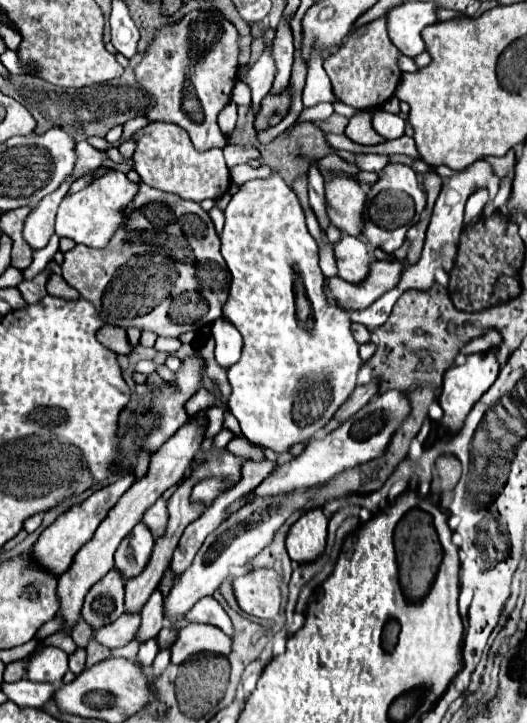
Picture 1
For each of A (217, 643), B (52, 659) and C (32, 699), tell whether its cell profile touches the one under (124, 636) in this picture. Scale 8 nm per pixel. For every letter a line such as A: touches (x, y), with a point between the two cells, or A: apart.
A: apart
B: apart
C: apart

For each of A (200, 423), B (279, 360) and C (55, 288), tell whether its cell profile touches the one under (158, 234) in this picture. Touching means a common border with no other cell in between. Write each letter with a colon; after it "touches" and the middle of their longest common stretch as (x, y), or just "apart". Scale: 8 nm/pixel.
A: apart
B: touches (228, 271)
C: touches (71, 285)

